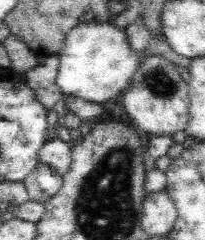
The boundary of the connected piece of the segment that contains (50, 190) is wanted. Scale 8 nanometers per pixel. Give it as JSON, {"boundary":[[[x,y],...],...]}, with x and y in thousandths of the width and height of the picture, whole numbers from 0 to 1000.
{"boundary":[[[190,675],[180,696],[146,713],[107,758],[132,775],[141,829],[210,846],[288,796],[302,767],[302,729],[278,704]]]}

